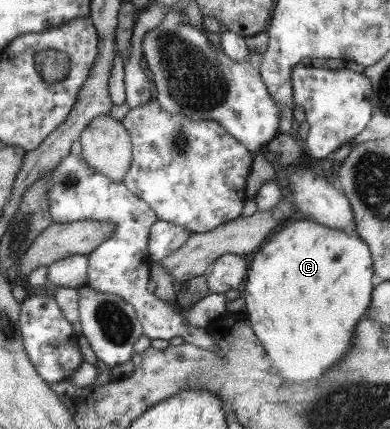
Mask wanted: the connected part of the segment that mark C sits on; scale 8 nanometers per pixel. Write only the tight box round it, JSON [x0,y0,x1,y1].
[243,219,370,381]

